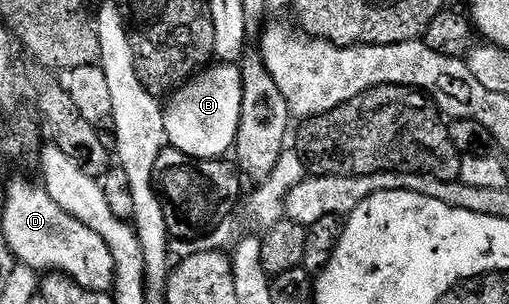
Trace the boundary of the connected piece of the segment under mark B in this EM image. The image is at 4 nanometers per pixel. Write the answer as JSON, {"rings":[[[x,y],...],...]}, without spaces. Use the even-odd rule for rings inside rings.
{"rings":[[[213,63],[189,78],[164,106],[166,139],[187,159],[212,161],[234,148],[243,107],[242,70],[233,63]]]}

